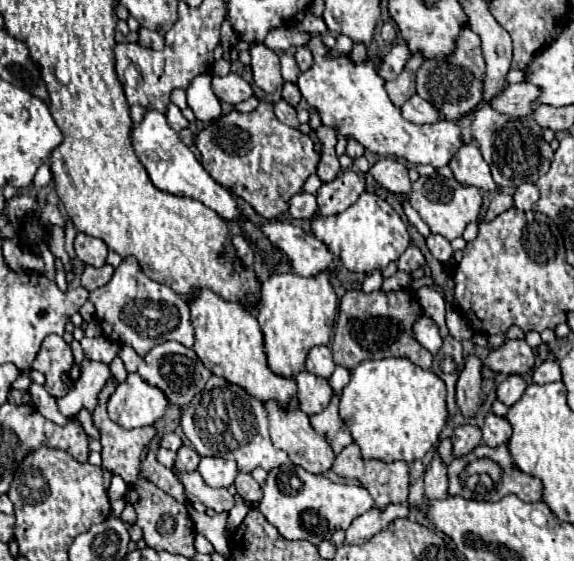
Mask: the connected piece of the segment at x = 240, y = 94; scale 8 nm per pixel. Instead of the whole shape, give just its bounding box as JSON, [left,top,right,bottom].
[211,73,253,105]

